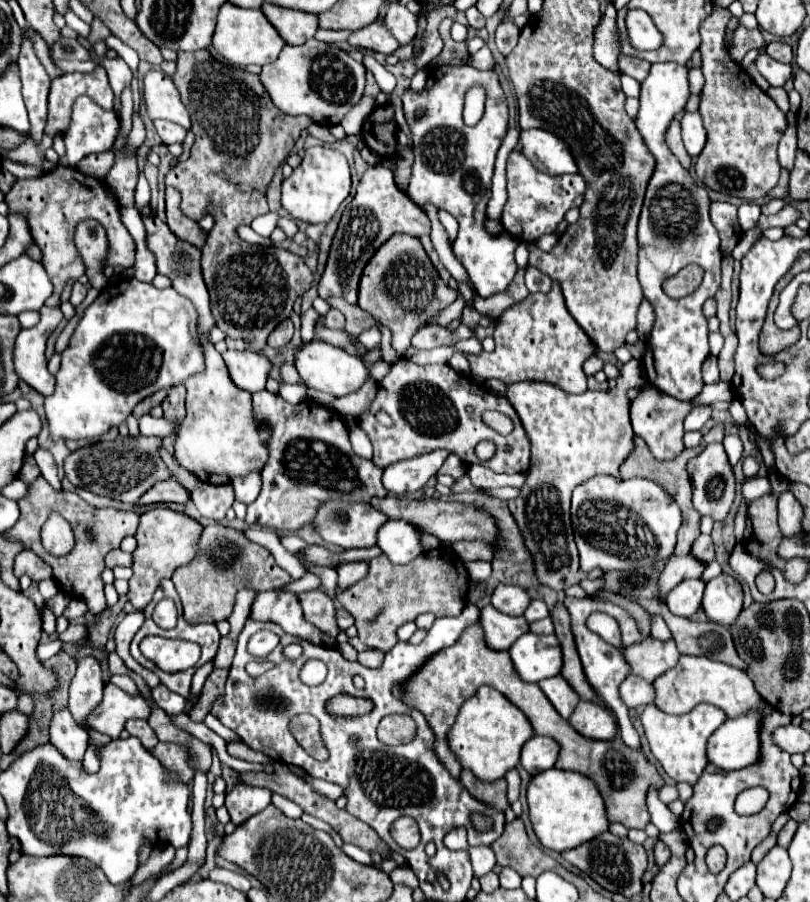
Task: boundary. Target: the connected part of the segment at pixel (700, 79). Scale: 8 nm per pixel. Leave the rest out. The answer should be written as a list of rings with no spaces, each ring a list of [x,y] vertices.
[[[694,67],[694,69],[690,69],[690,91],[692,91],[692,95],[700,95],[700,91],[702,91],[702,83],[704,83],[704,75],[702,75],[702,71],[698,69],[698,67]]]

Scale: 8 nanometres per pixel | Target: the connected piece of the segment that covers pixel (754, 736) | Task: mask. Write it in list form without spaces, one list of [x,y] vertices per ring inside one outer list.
[[[762,711],[726,719],[708,739],[708,761],[720,769],[734,771],[758,763]]]

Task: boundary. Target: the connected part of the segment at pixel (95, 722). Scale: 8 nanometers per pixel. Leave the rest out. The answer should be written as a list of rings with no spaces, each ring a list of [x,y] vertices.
[[[108,685],[104,687],[102,703],[86,721],[90,727],[116,741],[128,719],[148,719],[150,711],[150,703],[144,699],[144,695],[128,695],[126,691]]]

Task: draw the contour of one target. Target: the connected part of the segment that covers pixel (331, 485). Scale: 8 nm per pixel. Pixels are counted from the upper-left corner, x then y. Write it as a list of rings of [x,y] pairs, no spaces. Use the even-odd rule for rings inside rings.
[[[258,391],[252,397],[254,411],[262,423],[270,423],[274,435],[270,437],[270,457],[262,469],[262,491],[254,503],[248,505],[246,523],[248,525],[262,525],[272,527],[276,531],[298,531],[304,525],[310,525],[318,507],[324,505],[328,499],[344,499],[344,501],[362,501],[368,503],[372,497],[386,497],[386,489],[382,487],[382,469],[376,467],[372,461],[354,455],[348,429],[344,417],[334,409],[328,409],[316,401],[304,399],[298,405],[290,405],[280,395]]]

